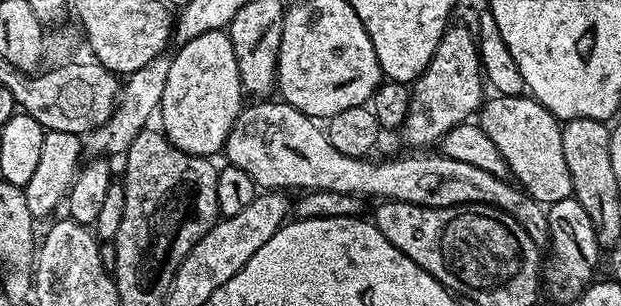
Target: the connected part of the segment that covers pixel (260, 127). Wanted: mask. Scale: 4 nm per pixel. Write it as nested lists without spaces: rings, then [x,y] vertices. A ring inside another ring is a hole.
[[[270,100],[255,101],[258,102],[255,106],[247,105],[241,110],[224,147],[225,161],[240,168],[240,172],[248,172],[255,187],[266,192],[291,192],[294,189],[298,192],[344,192],[368,200],[375,197],[432,208],[467,206],[473,202],[495,206],[512,216],[539,248],[549,247],[547,207],[513,181],[492,176],[492,172],[484,172],[484,168],[463,164],[440,152],[390,158],[387,162],[370,162],[369,157],[349,158],[344,152],[332,148],[325,129],[315,119],[284,101],[266,101]]]

